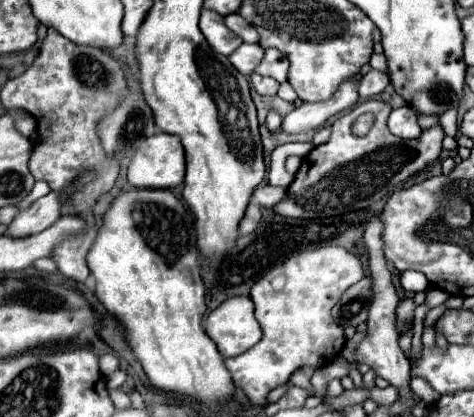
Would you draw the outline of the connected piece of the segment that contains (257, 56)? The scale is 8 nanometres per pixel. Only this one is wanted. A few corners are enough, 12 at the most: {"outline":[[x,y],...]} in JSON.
{"outline":[[242,44],[230,62],[250,76],[264,58],[260,44]]}

